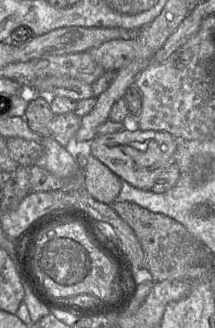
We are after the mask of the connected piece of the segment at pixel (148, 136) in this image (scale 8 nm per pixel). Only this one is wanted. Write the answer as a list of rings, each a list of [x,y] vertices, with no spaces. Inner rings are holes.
[[[138,129],[136,131],[128,131],[128,130],[122,130],[116,133],[112,133],[112,134],[106,134],[106,135],[97,135],[96,137],[94,137],[91,142],[90,142],[90,153],[96,158],[98,159],[101,163],[103,163],[106,167],[108,167],[114,174],[116,174],[119,178],[125,180],[126,182],[128,182],[129,184],[131,184],[132,186],[139,188],[141,190],[151,190],[152,186],[154,185],[156,179],[158,178],[158,176],[168,167],[170,167],[172,164],[174,164],[175,159],[174,159],[174,153],[176,151],[177,145],[179,140],[184,140],[184,139],[178,139],[176,136],[165,132],[165,131],[154,131],[154,130],[141,130]]]

